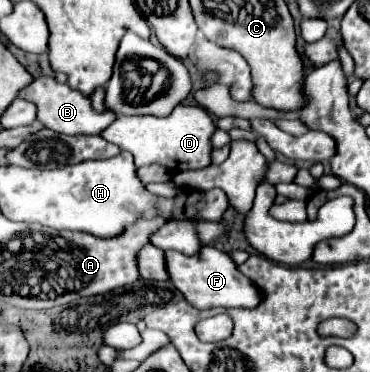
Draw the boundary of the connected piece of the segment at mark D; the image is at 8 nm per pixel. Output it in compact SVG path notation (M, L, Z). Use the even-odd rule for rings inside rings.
M179 103L175 111L167 117L117 117L115 123L111 123L101 137L109 143L117 145L121 151L129 151L135 157L135 165L143 167L149 163L163 163L175 171L185 169L203 169L211 165L211 135L215 133L213 117L199 105Z

